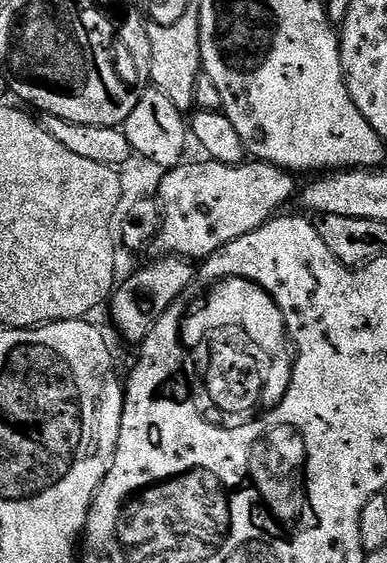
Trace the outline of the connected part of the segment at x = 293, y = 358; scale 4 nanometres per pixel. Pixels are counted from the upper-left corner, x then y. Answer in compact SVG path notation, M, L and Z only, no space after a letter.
M228 277L226 281L216 282L210 289L213 290L206 295L205 302L194 313L193 310L186 312L185 319L181 323L181 344L185 352L183 372L187 378L188 392L191 394L192 400L197 402L193 413L201 416L201 421L205 421L205 425L209 425L209 429L221 429L221 433L233 433L237 429L249 429L249 425L268 423L269 417L274 417L281 409L281 405L285 405L289 393L293 393L293 380L297 378L297 361L301 361L301 345L294 337L289 336L285 328L283 311L279 311L275 299L271 299L271 295L267 295L267 291L263 291L263 287L259 287L247 279Z

